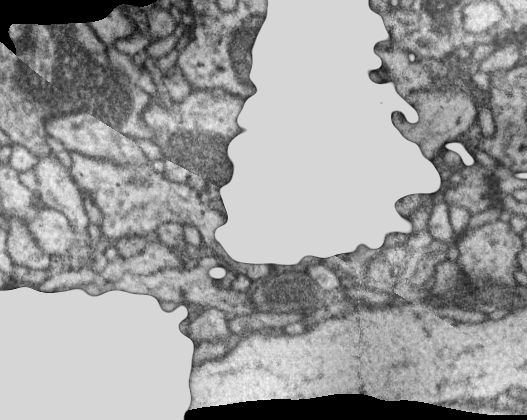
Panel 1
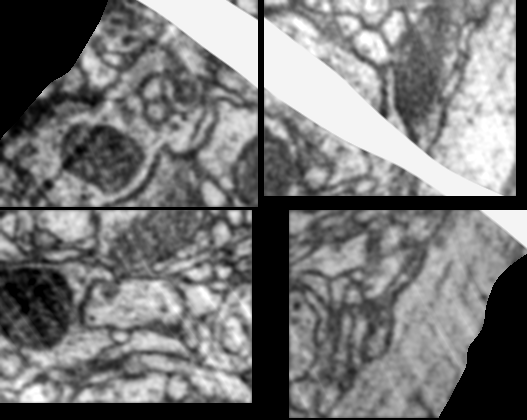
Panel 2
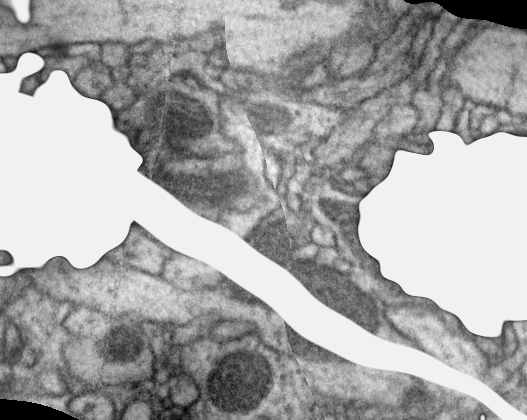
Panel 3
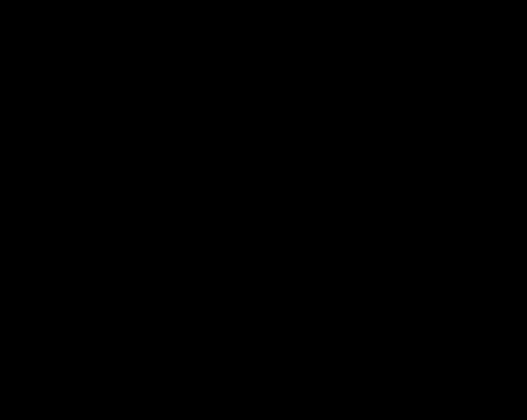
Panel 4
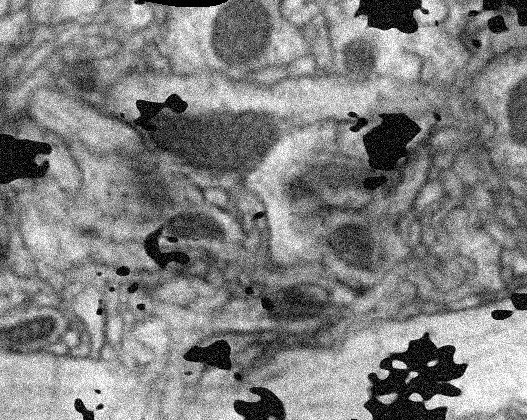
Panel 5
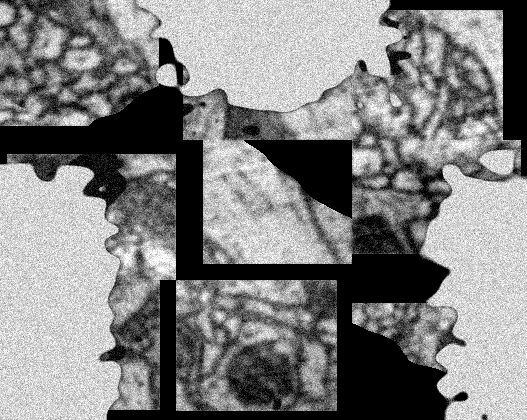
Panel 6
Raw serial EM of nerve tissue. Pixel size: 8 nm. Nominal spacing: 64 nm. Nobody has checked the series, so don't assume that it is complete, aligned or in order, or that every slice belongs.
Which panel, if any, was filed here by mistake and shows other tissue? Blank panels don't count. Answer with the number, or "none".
none

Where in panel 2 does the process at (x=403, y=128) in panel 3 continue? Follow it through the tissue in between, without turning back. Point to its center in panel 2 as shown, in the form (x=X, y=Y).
(x=303, y=394)

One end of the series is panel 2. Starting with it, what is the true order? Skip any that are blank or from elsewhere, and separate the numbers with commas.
2, 6, 1, 5, 3

